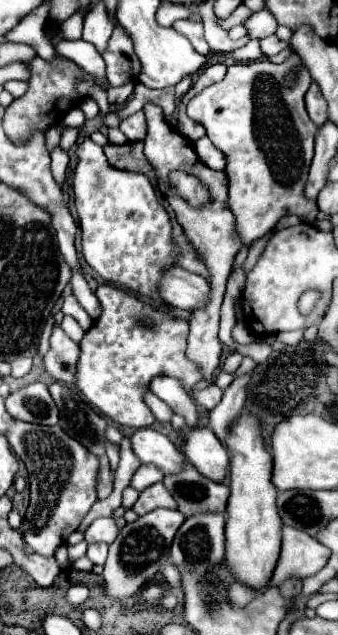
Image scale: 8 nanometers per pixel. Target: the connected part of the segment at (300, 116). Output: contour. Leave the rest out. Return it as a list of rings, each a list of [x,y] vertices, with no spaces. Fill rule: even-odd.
[[[293,53],[281,65],[267,59],[249,65],[235,63],[223,81],[207,87],[187,105],[187,115],[207,129],[211,143],[227,157],[227,205],[235,215],[243,245],[265,235],[283,215],[297,215],[313,223],[319,213],[313,199],[305,195],[317,131],[309,123],[303,103],[309,85],[311,75]]]

